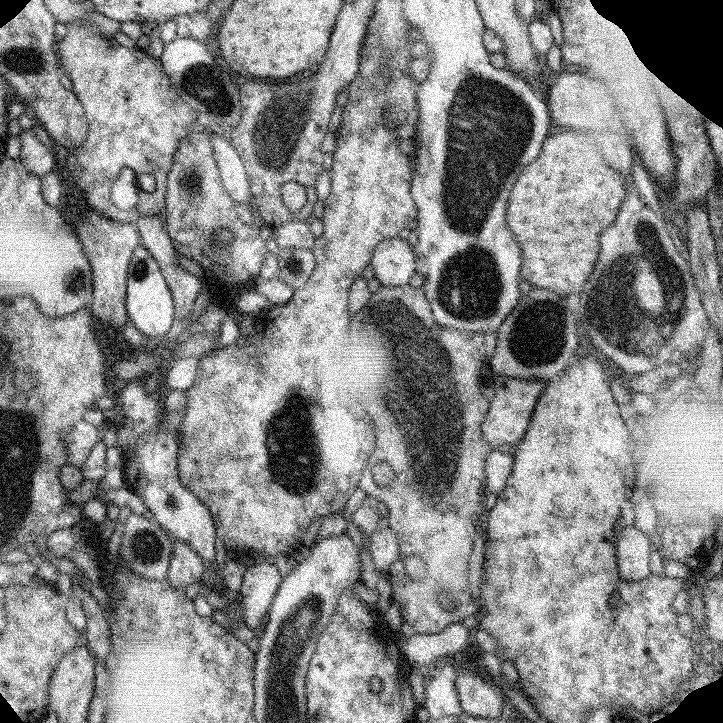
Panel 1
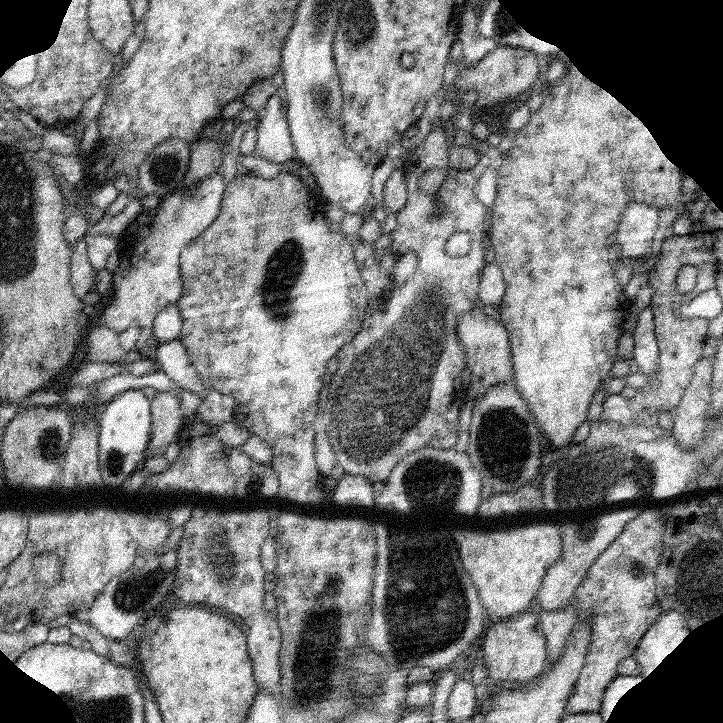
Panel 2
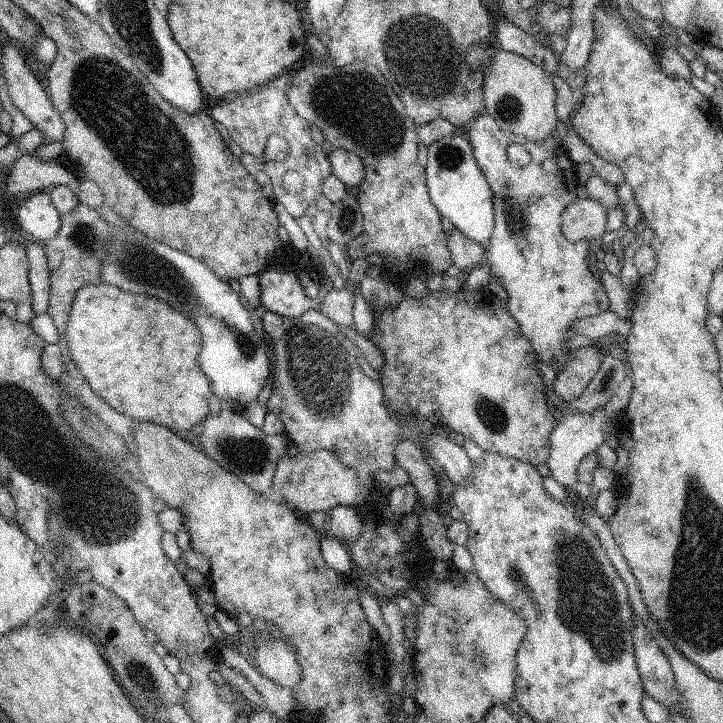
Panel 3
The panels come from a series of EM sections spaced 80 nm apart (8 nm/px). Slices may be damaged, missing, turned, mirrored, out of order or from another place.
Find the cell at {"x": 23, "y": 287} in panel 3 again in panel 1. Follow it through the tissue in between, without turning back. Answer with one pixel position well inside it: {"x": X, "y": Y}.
{"x": 576, "y": 103}

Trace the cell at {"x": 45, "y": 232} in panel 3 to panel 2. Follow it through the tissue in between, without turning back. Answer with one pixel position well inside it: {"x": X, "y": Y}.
{"x": 460, "y": 707}

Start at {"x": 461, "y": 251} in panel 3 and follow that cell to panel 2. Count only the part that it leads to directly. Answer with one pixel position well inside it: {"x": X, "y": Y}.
{"x": 166, "y": 419}

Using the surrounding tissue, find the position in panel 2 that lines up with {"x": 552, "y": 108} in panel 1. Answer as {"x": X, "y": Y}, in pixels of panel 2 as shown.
{"x": 485, "y": 635}

